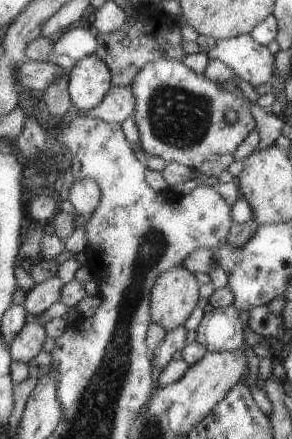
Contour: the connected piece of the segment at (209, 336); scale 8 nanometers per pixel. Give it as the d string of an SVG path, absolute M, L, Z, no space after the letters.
M231 307L213 310L197 328L197 342L208 351L234 351L245 345L245 324Z

